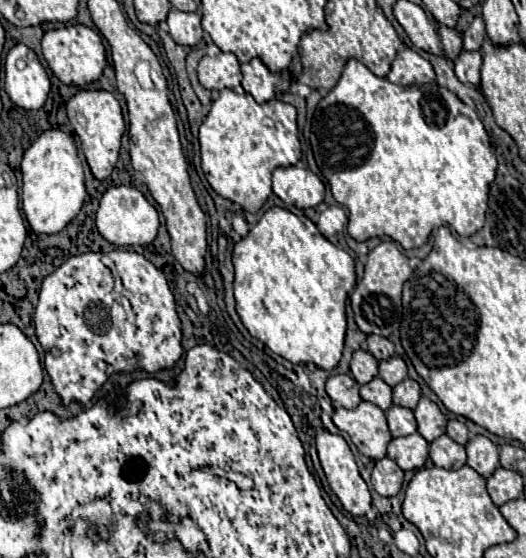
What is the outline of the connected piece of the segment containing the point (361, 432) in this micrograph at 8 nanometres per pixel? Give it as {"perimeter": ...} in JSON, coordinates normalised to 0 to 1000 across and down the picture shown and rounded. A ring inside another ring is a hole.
{"perimeter":[[[686,719],[667,737],[641,729],[633,758],[644,772],[656,772],[667,783],[686,815],[702,823],[728,823],[736,815],[736,794],[747,783],[736,765],[732,740],[717,726]]]}

